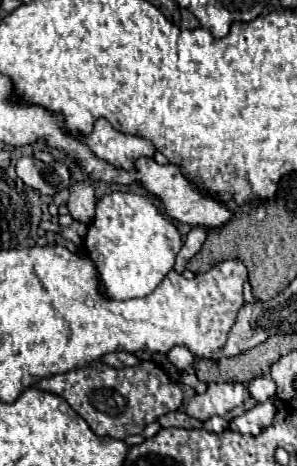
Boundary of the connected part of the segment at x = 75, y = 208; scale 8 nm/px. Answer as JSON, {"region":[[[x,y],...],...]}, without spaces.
{"region":[[[75,182],[69,190],[71,190],[71,198],[67,202],[69,214],[75,220],[91,224],[95,216],[95,204],[97,204],[95,188],[89,182]]]}

